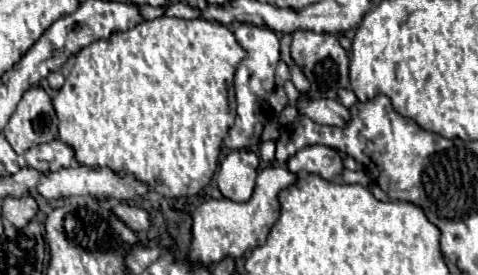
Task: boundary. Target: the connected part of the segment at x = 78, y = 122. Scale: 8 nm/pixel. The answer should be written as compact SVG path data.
M162 16L156 20L146 20L128 32L112 34L106 40L96 40L76 54L72 68L68 70L64 88L60 88L56 92L56 96L52 98L54 110L58 112L58 138L74 150L74 160L78 164L86 164L90 168L104 166L104 168L110 168L112 172L118 172L120 176L132 176L134 180L144 182L150 192L162 194L164 198L196 196L212 180L216 166L218 166L222 140L224 140L226 132L230 130L230 126L234 124L234 114L228 114L228 110L230 110L230 106L228 106L228 84L234 80L236 66L244 60L244 56L246 56L244 48L236 42L234 34L226 26L222 26L220 22L210 22L210 20L202 20L202 18L182 20L182 18Z

